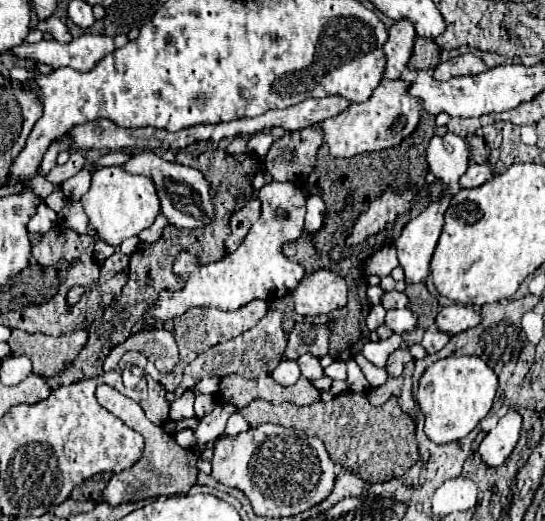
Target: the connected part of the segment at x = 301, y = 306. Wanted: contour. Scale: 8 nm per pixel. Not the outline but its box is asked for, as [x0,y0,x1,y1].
[292,270,348,316]

